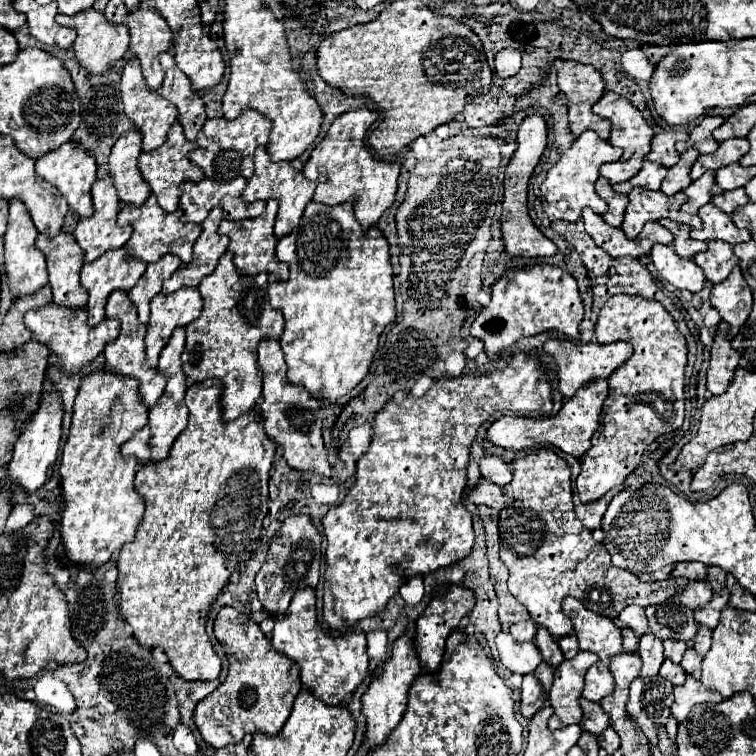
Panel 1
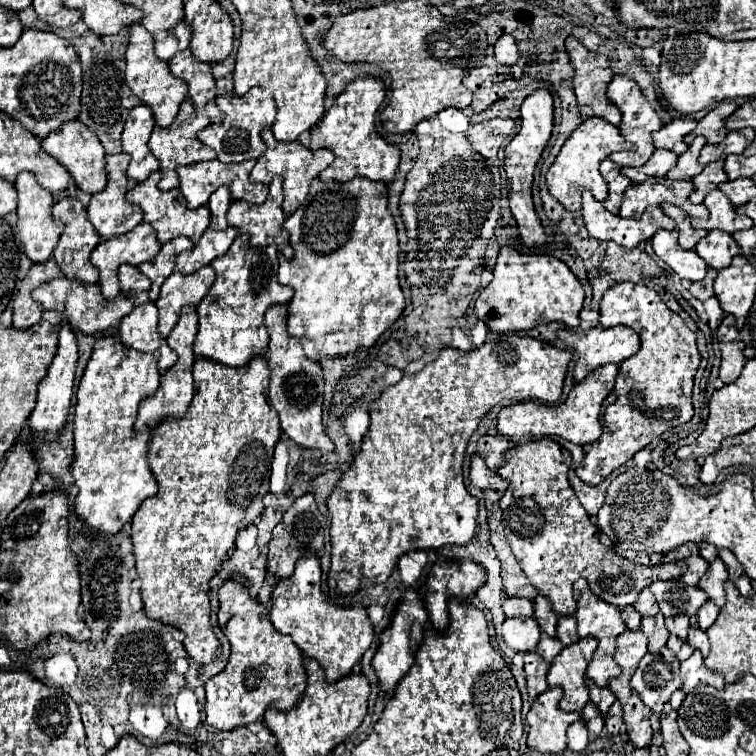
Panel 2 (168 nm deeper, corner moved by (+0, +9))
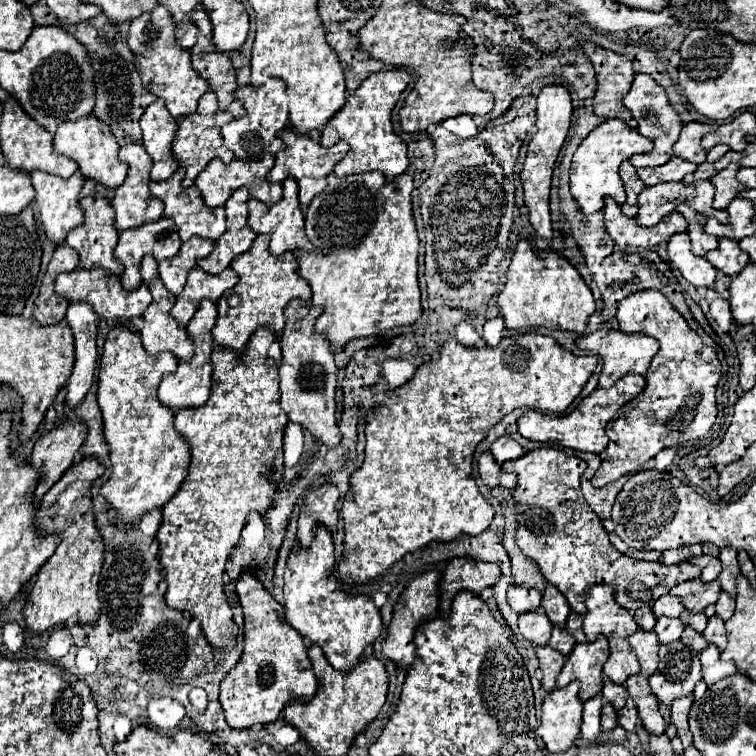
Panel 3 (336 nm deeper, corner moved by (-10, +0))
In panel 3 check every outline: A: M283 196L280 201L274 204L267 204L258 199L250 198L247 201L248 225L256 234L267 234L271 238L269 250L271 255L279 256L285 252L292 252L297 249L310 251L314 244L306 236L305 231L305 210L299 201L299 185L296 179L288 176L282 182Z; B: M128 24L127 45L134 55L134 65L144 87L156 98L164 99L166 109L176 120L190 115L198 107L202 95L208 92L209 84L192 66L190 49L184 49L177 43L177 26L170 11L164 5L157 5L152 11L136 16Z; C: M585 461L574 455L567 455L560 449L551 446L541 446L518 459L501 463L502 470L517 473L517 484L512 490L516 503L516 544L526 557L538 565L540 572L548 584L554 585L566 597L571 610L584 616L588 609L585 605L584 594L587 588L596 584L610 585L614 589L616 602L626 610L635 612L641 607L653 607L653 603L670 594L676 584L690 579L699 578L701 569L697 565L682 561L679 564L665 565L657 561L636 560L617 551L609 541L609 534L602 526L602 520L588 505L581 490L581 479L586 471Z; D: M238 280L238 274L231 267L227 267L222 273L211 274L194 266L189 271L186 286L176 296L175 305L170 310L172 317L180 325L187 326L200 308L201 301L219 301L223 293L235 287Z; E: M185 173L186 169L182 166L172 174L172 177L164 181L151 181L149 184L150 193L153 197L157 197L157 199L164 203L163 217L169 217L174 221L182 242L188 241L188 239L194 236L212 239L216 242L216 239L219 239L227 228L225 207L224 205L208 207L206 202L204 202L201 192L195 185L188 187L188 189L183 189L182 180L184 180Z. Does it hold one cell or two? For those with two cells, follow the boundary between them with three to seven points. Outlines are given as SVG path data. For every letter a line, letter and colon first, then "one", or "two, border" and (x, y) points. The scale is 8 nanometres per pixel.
A: one
B: one
C: one
D: one
E: one

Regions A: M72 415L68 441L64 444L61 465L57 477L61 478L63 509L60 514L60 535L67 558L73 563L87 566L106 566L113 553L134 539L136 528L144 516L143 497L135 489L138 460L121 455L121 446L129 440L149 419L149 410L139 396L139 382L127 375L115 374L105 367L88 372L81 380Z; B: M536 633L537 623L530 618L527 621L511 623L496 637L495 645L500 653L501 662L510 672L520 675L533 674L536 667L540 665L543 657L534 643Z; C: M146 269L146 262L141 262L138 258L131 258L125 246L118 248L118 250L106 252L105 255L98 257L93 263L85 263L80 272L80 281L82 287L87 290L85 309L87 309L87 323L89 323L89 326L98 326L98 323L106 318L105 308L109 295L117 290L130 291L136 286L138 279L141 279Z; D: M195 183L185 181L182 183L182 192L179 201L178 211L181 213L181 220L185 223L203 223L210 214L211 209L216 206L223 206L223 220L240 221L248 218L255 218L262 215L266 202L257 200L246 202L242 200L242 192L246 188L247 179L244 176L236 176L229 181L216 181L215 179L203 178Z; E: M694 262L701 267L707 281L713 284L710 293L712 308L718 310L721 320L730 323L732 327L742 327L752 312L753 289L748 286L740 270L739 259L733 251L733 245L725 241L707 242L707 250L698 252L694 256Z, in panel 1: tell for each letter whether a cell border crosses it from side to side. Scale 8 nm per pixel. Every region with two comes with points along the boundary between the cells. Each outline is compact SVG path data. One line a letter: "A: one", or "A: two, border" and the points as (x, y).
A: one
B: two, border (506, 628), (516, 640), (533, 640)
C: one
D: one
E: two, border (737, 265), (725, 279), (713, 284)

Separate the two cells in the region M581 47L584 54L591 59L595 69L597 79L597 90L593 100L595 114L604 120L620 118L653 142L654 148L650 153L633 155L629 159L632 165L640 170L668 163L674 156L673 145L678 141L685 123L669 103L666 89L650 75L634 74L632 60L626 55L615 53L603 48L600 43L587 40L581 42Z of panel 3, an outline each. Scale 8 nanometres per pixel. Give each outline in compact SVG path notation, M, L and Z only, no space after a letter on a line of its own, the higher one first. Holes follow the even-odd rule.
M584 40L581 42L581 47L584 54L591 59L595 69L597 79L597 90L593 100L595 114L604 120L620 118L632 129L637 129L637 121L623 103L624 97L632 88L635 77L632 60L626 55L603 48L602 44L597 42Z
M635 74L632 88L628 91L623 100L624 105L637 121L637 130L644 137L652 140L654 148L650 153L633 155L629 160L632 165L640 170L641 168L655 168L664 165L674 156L673 145L678 141L681 129L685 123L680 114L675 111L669 103L668 92L661 87L656 80L647 74Z

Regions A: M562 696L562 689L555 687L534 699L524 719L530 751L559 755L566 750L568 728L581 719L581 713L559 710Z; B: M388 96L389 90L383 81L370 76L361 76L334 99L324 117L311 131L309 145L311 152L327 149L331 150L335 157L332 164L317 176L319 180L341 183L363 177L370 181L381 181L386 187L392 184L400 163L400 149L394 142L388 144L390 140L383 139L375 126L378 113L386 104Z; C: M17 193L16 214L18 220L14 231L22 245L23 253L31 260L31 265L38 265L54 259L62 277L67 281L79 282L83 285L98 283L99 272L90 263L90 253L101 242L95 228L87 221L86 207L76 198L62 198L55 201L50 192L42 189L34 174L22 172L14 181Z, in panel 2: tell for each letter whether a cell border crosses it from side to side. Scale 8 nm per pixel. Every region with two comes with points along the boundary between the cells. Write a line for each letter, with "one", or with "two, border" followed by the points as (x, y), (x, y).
A: one
B: one
C: two, border (55, 201), (50, 207), (50, 216), (62, 223), (62, 229), (53, 247), (51, 258)

